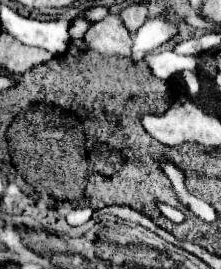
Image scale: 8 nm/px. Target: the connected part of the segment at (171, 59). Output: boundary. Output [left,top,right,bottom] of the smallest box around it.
[146,49,200,79]

